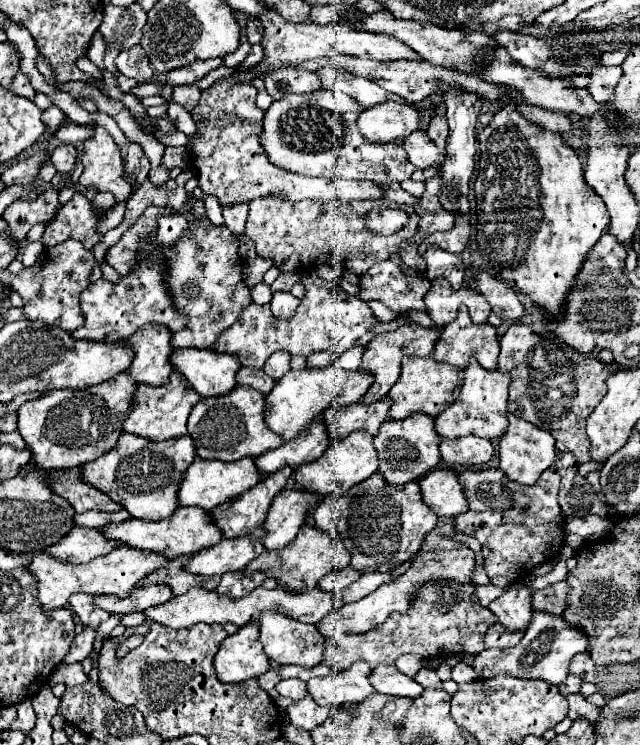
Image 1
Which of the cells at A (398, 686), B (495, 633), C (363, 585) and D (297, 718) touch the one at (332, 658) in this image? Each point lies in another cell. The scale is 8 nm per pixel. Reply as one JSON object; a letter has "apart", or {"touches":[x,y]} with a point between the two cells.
{"A":{"touches":[382,663]},"B":{"touches":[485,634]},"C":"apart","D":"apart"}

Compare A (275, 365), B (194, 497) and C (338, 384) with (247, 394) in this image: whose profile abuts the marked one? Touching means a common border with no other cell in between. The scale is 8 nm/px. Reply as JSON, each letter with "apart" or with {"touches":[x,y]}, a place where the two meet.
{"A":"apart","B":{"touches":[225,460]},"C":{"touches":[267,425]}}

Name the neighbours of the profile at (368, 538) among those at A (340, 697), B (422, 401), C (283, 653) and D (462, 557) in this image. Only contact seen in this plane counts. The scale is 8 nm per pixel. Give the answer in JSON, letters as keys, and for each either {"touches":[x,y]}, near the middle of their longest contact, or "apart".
{"A":"apart","B":"apart","C":"apart","D":{"touches":[425,538]}}

